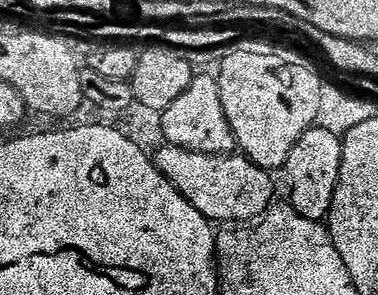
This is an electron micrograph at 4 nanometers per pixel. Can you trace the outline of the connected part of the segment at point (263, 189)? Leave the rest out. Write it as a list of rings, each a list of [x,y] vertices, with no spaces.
[[[167,143],[161,144],[161,146],[161,149],[158,150],[157,153],[154,153],[154,160],[158,171],[162,171],[162,175],[166,175],[166,179],[169,183],[174,186],[191,205],[198,207],[198,211],[202,211],[202,215],[208,218],[209,221],[213,223],[219,223],[219,221],[244,221],[240,223],[252,223],[257,219],[263,218],[265,214],[269,212],[270,206],[273,204],[273,202],[271,203],[272,196],[276,193],[276,185],[272,182],[273,174],[269,172],[269,170],[255,165],[249,157],[243,155],[206,155],[202,151],[190,151],[186,147],[178,147],[177,145],[169,145]]]

